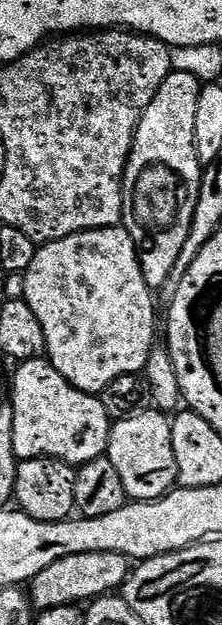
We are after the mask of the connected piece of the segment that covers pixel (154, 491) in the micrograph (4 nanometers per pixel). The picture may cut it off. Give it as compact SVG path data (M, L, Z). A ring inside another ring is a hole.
M149 409L115 420L108 432L106 458L114 461L114 469L122 477L129 500L162 498L177 486L178 461L174 461L172 419L159 409Z

